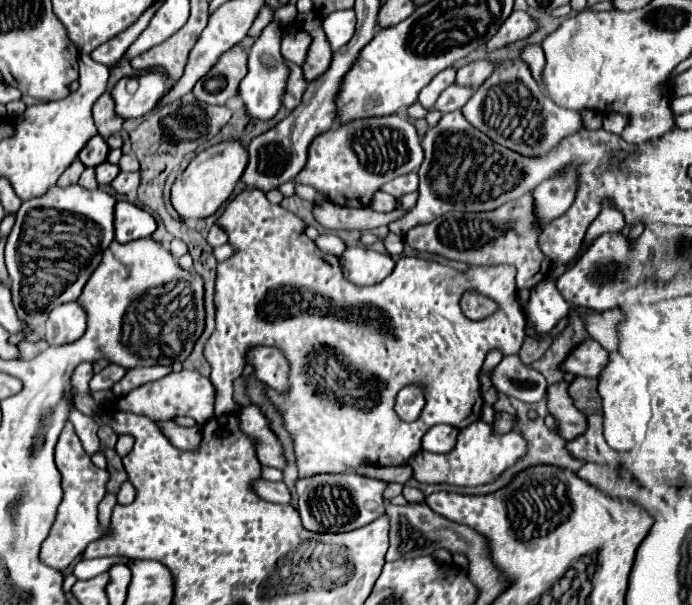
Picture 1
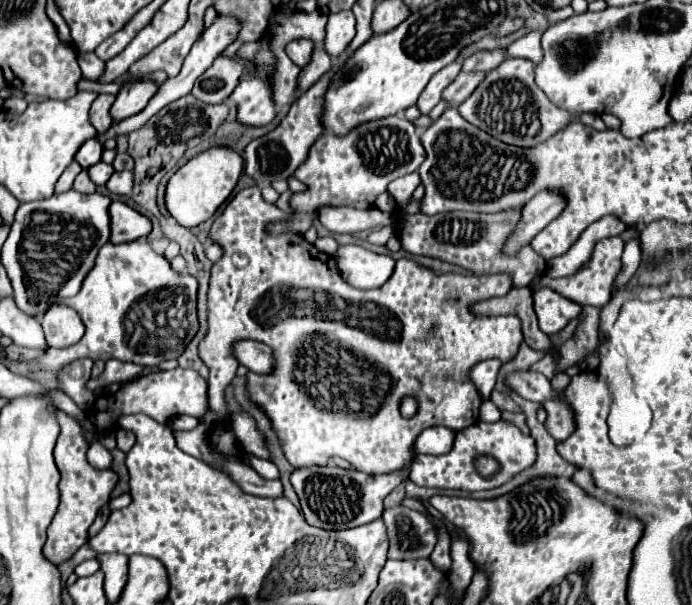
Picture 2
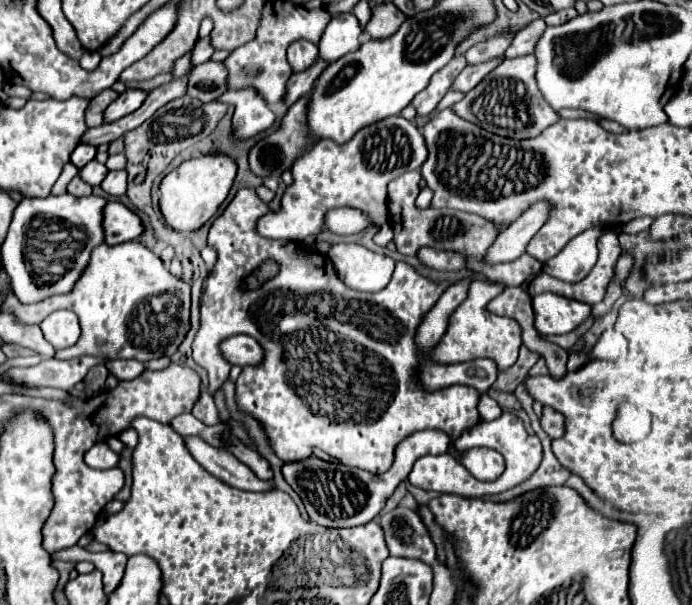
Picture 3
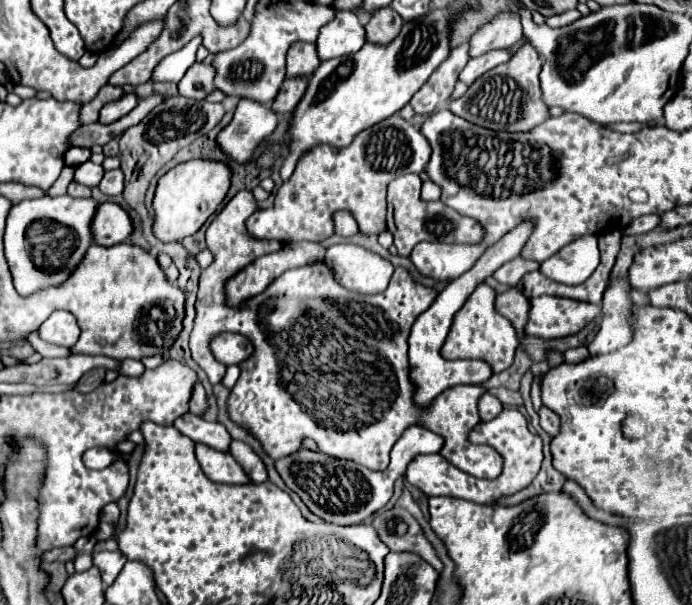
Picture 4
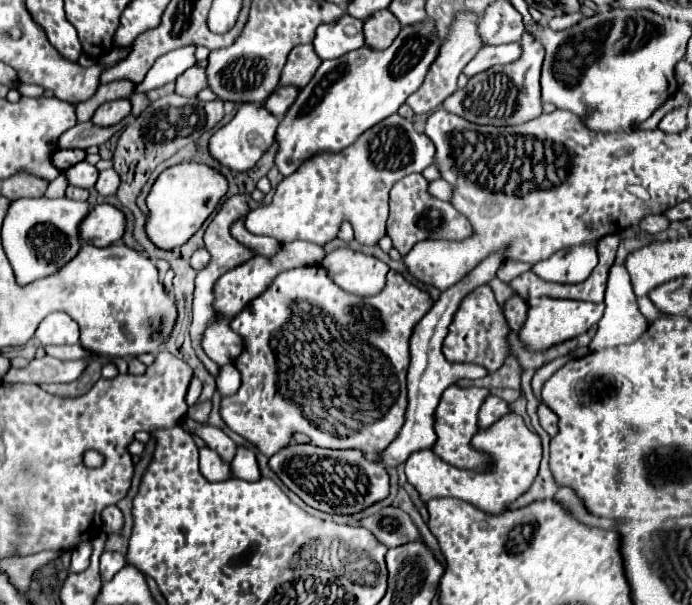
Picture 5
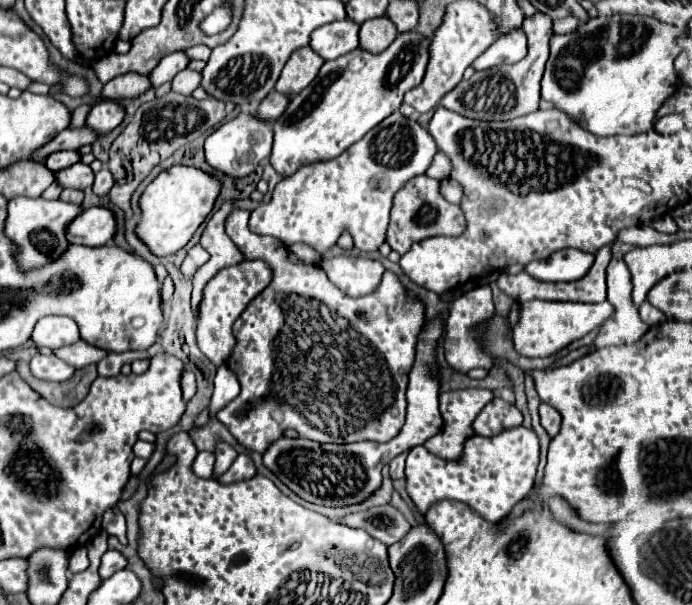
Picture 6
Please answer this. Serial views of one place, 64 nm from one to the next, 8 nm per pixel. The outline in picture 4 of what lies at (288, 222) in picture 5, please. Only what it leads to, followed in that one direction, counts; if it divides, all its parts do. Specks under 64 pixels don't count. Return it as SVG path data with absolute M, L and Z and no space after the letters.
M390 116L390 120L382 120L382 124L374 124L374 128L366 128L360 132L358 138L348 148L334 148L330 144L320 144L306 152L298 164L294 174L288 182L284 182L276 194L274 206L266 210L258 210L254 218L246 224L252 236L258 238L272 238L282 242L320 242L332 236L332 212L336 210L350 210L358 220L362 234L380 234L386 228L386 186L390 180L408 174L408 172L422 172L430 160L430 144L420 130L416 130L410 122L400 116Z

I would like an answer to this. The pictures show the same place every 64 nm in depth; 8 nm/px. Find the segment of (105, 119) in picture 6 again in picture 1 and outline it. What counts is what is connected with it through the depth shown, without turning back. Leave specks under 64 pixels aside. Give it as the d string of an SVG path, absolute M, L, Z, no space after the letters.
M150 70L140 76L120 78L110 90L116 102L116 112L122 118L142 118L150 114L162 96L170 88L170 76L166 72Z

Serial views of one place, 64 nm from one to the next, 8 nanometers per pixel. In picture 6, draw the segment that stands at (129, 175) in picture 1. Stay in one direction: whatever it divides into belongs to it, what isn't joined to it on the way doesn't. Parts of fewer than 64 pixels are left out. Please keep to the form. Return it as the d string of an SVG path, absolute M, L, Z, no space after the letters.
M104 166L104 168L96 174L96 180L94 180L92 190L94 190L94 194L98 194L98 196L106 196L106 194L112 190L112 186L114 186L114 176L112 176L110 170Z

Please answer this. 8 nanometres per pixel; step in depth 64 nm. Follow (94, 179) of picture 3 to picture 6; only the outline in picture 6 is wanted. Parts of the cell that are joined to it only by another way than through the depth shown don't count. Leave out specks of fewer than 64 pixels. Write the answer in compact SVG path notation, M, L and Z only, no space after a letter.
M78 162L70 168L64 168L62 172L56 172L56 180L64 186L64 188L76 188L76 190L84 190L88 186L94 184L94 172L90 166Z

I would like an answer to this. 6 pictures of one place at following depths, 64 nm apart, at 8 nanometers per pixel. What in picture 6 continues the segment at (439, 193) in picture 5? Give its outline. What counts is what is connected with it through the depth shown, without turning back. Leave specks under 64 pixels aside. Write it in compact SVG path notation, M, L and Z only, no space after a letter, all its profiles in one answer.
M444 178L440 180L440 194L452 202L452 204L458 204L462 200L462 186L450 178Z

